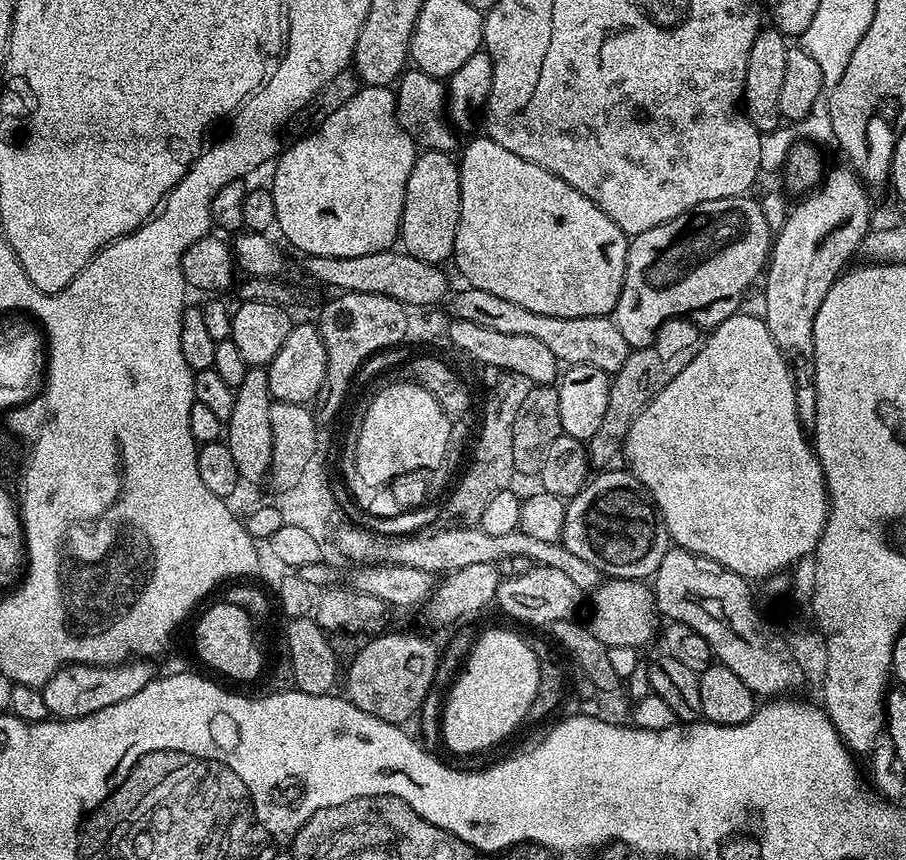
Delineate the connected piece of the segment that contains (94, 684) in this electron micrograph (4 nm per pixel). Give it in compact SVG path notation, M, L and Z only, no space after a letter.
M133 658L122 664L68 664L59 668L40 689L49 717L73 720L106 710L106 706L114 706L114 702L126 702L126 698L138 694L142 686L157 679L158 672L152 669L152 664L148 658Z

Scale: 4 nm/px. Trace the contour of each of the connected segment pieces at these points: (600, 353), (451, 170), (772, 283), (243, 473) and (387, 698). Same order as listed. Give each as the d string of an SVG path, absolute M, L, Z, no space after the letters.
M471 286L453 295L452 316L458 320L475 322L477 326L486 326L489 330L498 330L501 334L527 334L538 338L554 353L561 365L585 364L598 366L598 370L615 374L622 370L630 351L626 338L618 331L615 319L606 316L587 316L586 318L554 318L550 314L534 314L534 310L525 310L507 298L498 298L487 290L478 290Z
M421 151L406 182L398 237L403 251L431 264L443 265L444 260L451 261L459 217L460 170L457 161L446 152Z
M851 167L832 168L823 173L819 185L807 193L796 205L792 204L786 222L780 232L775 233L774 243L766 271L762 276L764 284L764 325L770 330L770 338L778 346L792 370L792 380L796 383L796 401L798 402L798 418L805 430L816 426L816 379L814 378L814 318L818 314L818 306L822 306L822 298L830 290L836 277L849 267L848 259L857 253L864 241L865 234L870 231L872 220L872 204L868 201L869 189L863 180L852 171Z
M264 366L249 367L246 378L242 378L242 386L235 389L236 401L234 402L234 414L226 421L226 443L230 455L234 457L234 466L238 466L238 474L241 481L256 484L260 479L269 475L272 466L272 431L270 430L270 406L272 395L268 393L268 370Z
M392 631L365 639L352 663L347 665L346 696L358 710L366 710L366 714L374 714L382 722L404 726L421 711L424 699L436 684L438 648L416 632Z

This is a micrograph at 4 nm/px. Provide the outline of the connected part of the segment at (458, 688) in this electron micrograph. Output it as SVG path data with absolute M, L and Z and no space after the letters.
M492 628L489 632L484 632L480 637L475 637L470 651L462 664L462 671L452 680L450 687L446 692L446 699L442 704L442 744L448 747L452 752L480 752L483 748L488 748L491 744L496 744L499 740L504 740L520 723L525 723L530 706L534 702L534 694L538 694L538 674L540 673L541 657L536 657L536 652L520 636L515 636L512 632L507 632L504 628Z

